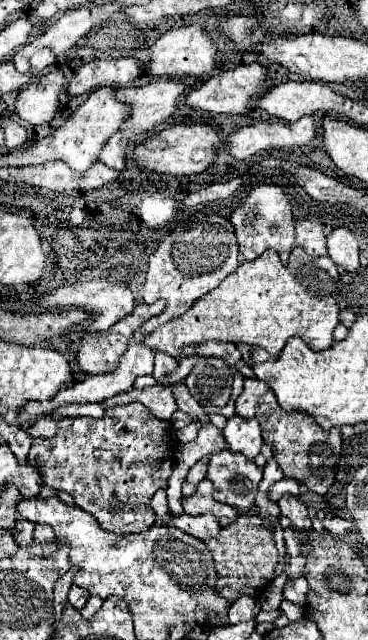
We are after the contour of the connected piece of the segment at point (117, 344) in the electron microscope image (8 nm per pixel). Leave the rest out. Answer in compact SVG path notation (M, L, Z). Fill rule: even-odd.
M156 301L152 305L140 303L134 307L134 311L112 325L106 331L96 331L96 333L86 333L80 343L78 351L78 363L84 373L88 375L98 375L106 371L114 371L122 353L128 347L128 339L132 333L150 317L156 317L164 311L166 303Z

